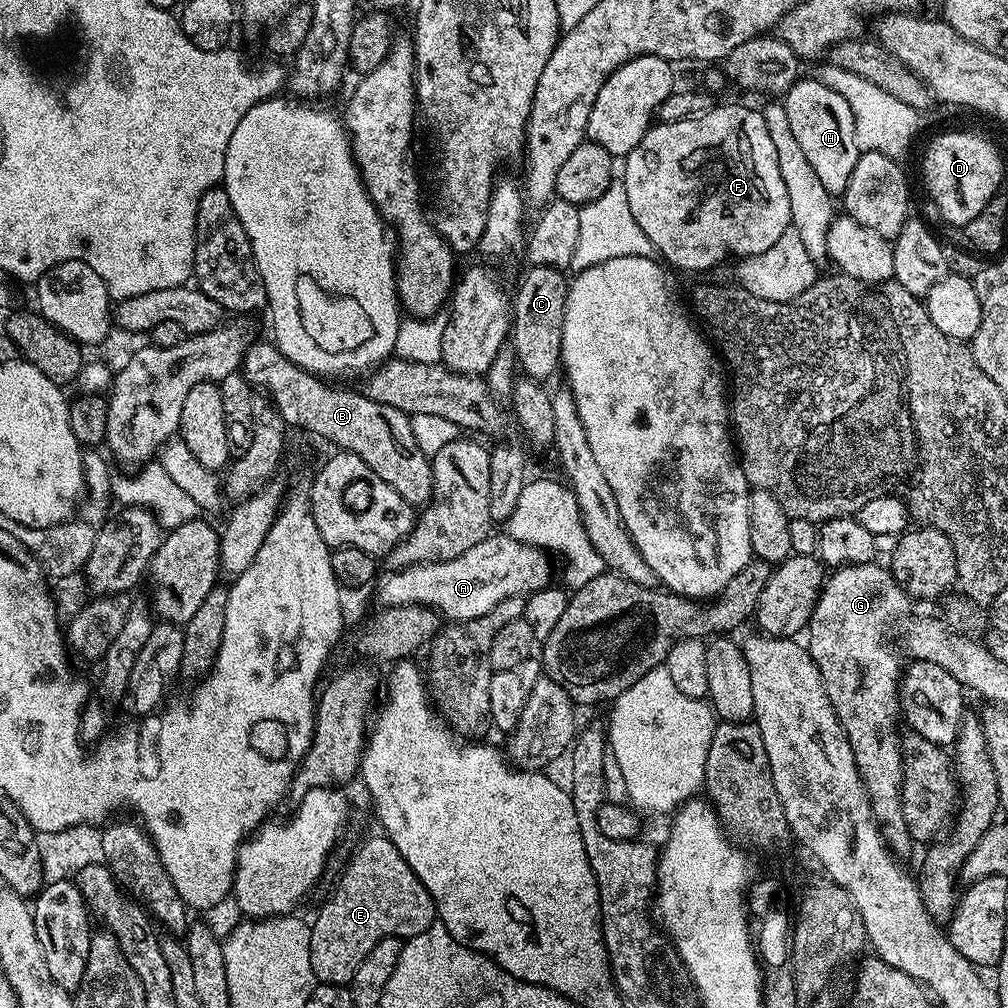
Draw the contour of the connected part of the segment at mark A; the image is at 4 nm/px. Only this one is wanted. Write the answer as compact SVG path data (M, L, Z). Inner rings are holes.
M490 534L478 542L478 546L470 546L466 554L458 554L458 558L433 564L415 564L389 571L389 576L381 575L378 580L379 603L390 608L421 604L424 608L439 612L448 622L482 618L482 614L490 614L502 598L527 597L549 587L553 580L552 564L548 558L547 551L516 541L512 536Z

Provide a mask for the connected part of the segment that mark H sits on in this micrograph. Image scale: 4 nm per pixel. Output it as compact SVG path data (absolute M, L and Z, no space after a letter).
M801 78L784 93L782 103L794 139L804 151L814 174L820 178L827 193L833 196L843 195L861 153L854 138L854 114L850 114L846 98L842 98L842 94L834 94L830 86L822 86L820 80Z

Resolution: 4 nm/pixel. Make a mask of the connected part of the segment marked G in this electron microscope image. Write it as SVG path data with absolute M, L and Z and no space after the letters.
M880 562L871 564L845 564L833 571L831 575L825 579L824 587L820 590L820 597L812 611L812 617L808 620L806 629L806 647L812 656L814 666L818 666L818 674L822 678L822 686L826 690L826 698L830 698L830 706L834 706L834 714L838 718L838 722L842 726L842 730L846 734L846 738L850 742L850 750L854 750L854 762L858 766L858 774L862 786L866 790L866 798L868 805L872 811L874 822L878 826L878 830L884 839L884 845L892 851L893 856L904 858L904 855L914 847L914 841L910 830L906 830L906 817L902 815L902 754L900 753L901 733L896 732L896 723L901 723L902 713L900 710L900 678L902 675L902 663L898 657L892 653L892 624L896 624L908 612L908 603L910 597L904 588L893 578L891 571L887 567L884 568Z

